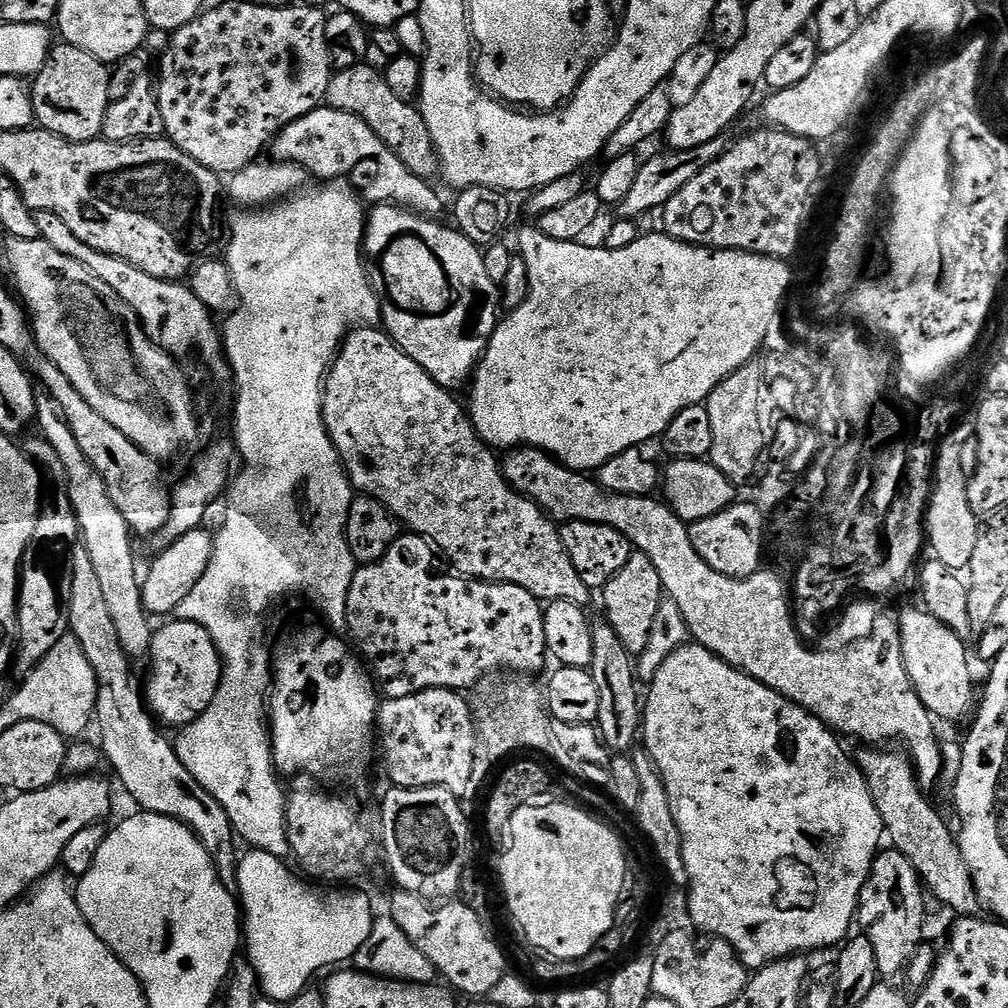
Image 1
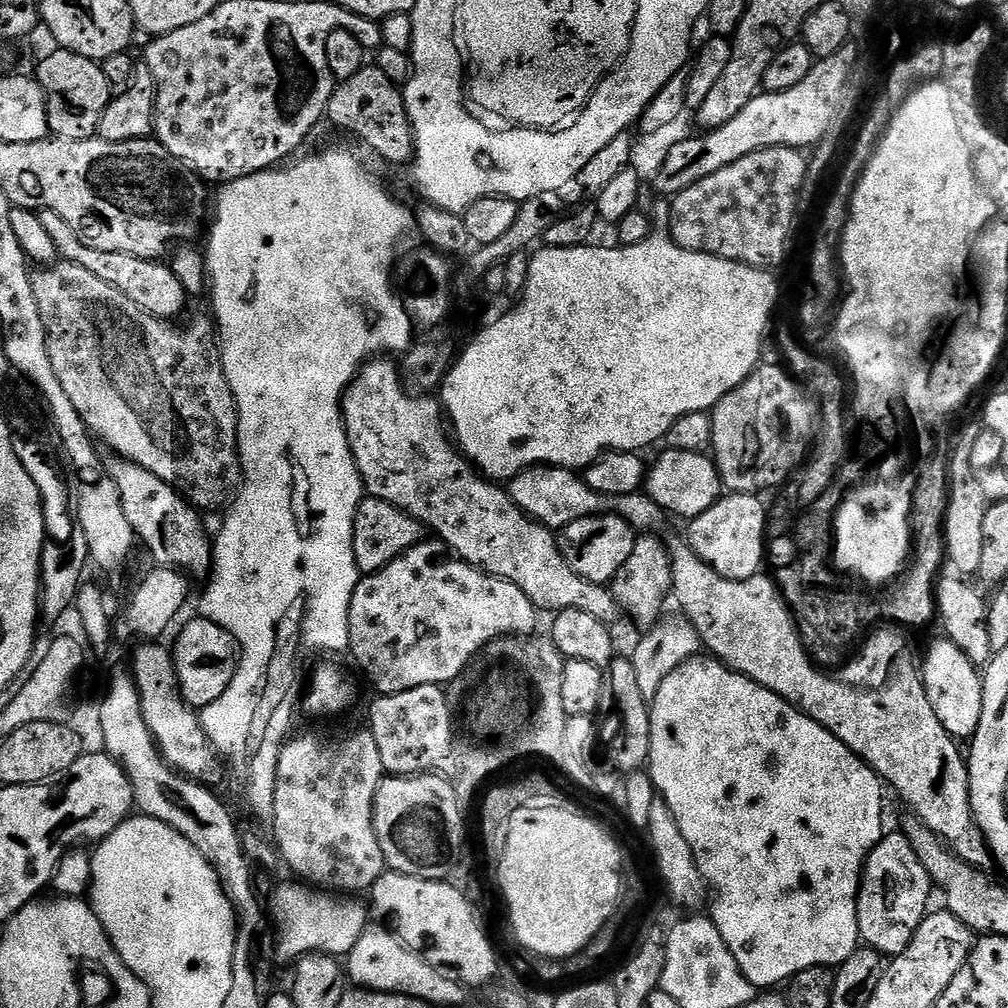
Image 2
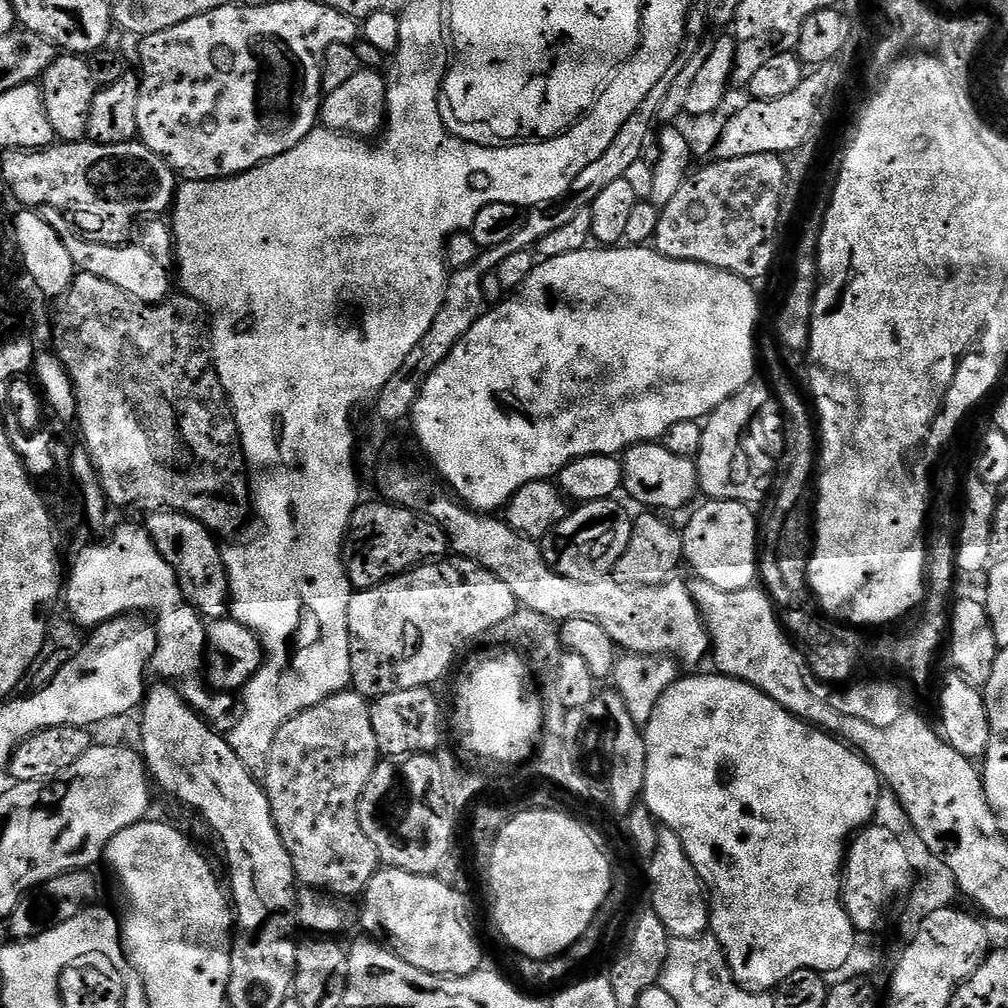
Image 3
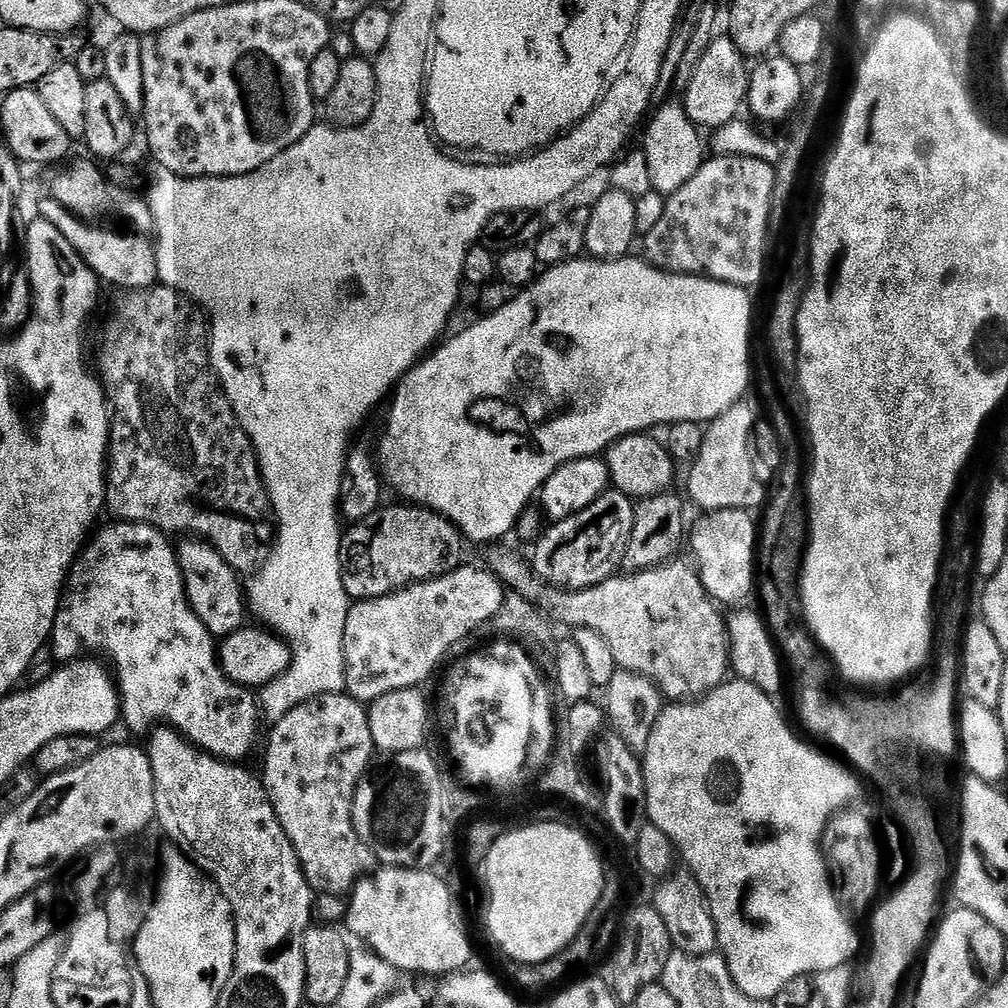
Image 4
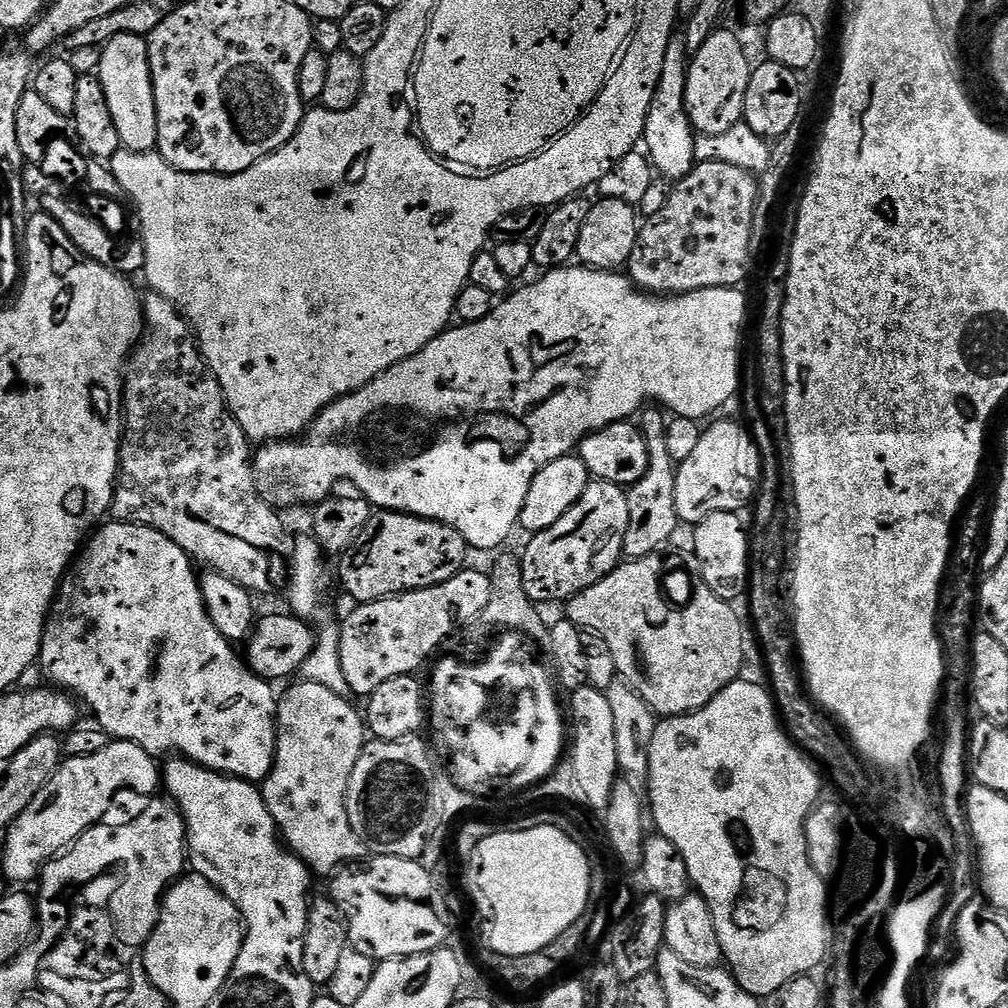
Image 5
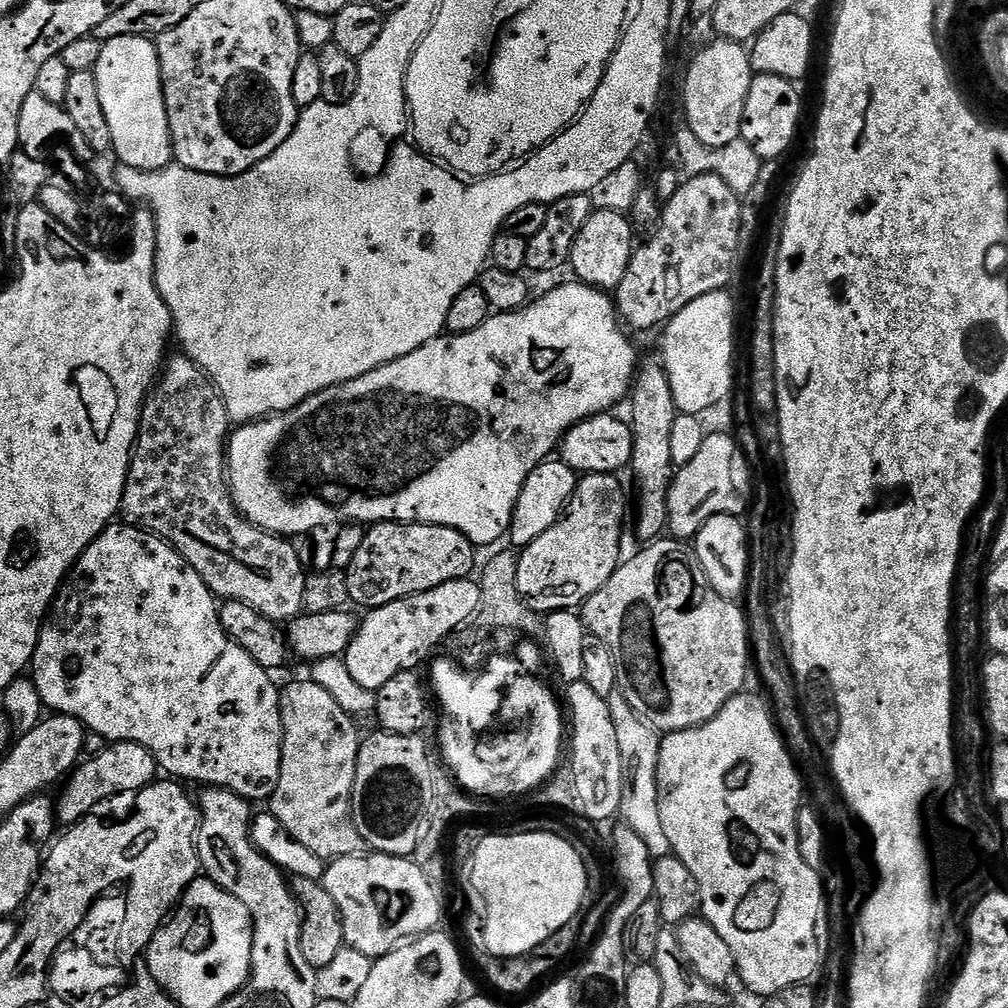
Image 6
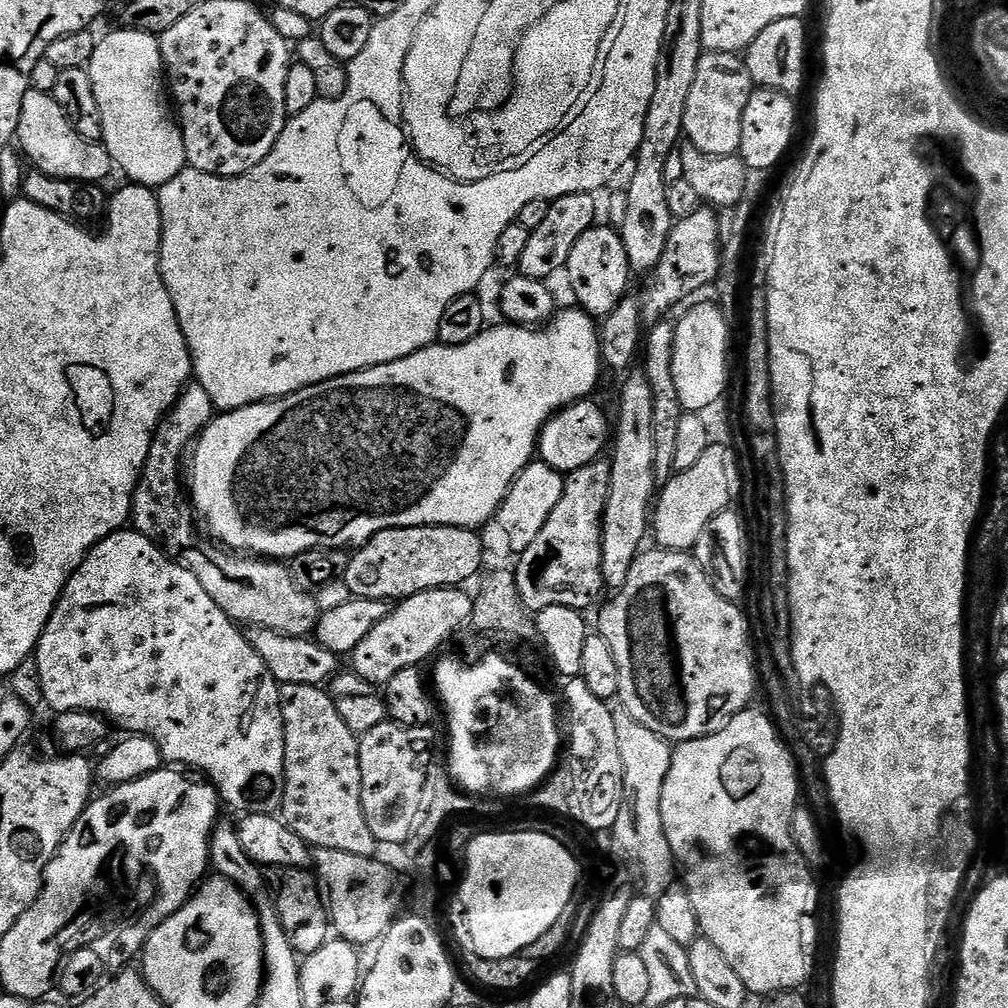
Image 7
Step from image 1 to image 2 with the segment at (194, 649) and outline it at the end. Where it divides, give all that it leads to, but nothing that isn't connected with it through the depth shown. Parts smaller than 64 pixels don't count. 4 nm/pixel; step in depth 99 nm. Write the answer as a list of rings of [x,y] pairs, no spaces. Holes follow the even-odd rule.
[[[196,618],[193,624],[185,626],[184,633],[177,638],[176,648],[174,647],[174,659],[178,682],[184,689],[184,701],[199,710],[205,708],[210,702],[214,702],[214,698],[220,696],[226,686],[230,686],[232,674],[236,671],[238,663],[238,645],[229,632],[222,630],[222,626],[203,618]]]

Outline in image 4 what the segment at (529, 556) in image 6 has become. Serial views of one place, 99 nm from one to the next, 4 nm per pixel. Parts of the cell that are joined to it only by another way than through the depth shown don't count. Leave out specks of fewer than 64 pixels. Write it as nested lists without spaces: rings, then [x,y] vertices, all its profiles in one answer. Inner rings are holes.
[[[609,490],[603,492],[586,510],[578,510],[565,520],[557,520],[551,526],[545,527],[539,540],[535,541],[536,553],[530,556],[530,564],[537,576],[549,586],[575,590],[589,588],[601,584],[617,571],[624,554],[624,543],[628,541],[630,530],[634,526],[634,500],[625,492]]]

